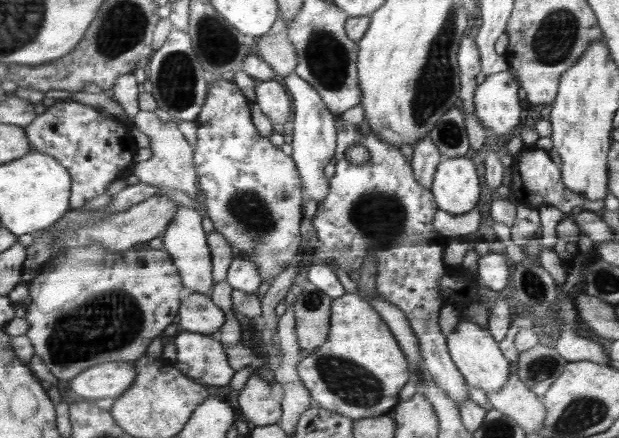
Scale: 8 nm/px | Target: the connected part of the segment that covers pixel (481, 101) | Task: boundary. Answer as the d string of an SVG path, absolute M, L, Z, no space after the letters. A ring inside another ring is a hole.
M508 73L488 75L473 92L472 102L476 107L476 116L484 127L490 129L490 134L504 137L510 129L520 123L520 103L518 103L518 83Z

